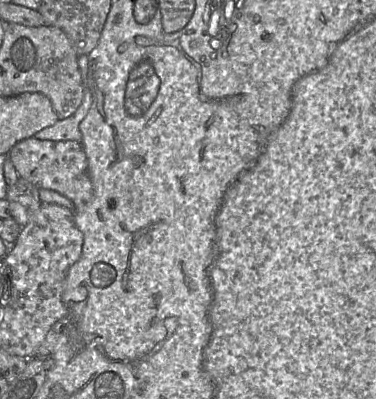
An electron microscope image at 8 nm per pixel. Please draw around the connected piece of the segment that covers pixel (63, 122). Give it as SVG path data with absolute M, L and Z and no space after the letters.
M81 74L81 77L84 87L84 96L77 110L71 116L65 119L59 119L54 125L35 133L33 137L39 140L82 141L82 133L79 125L91 107L93 95L88 87L88 74Z

